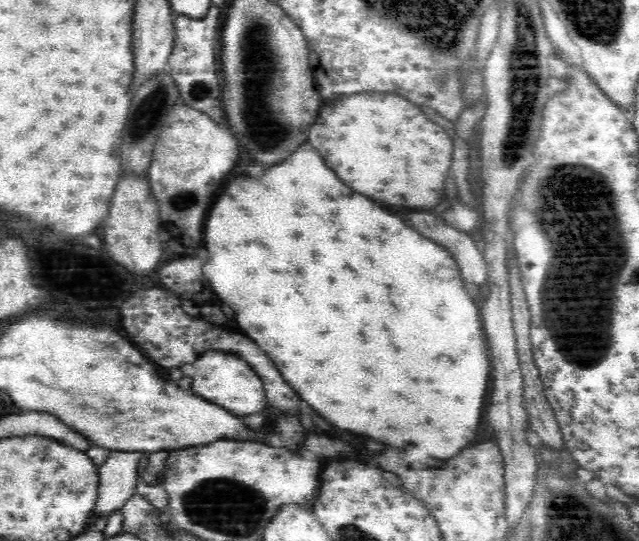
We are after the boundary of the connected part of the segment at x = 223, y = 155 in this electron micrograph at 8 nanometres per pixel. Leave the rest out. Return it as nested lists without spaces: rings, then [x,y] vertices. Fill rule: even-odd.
[[[176,104],[169,113],[154,146],[149,185],[157,201],[161,221],[180,227],[188,241],[202,241],[202,225],[208,219],[212,199],[222,189],[222,183],[238,161],[238,141],[232,137],[230,129],[214,123],[209,115],[189,105]]]

